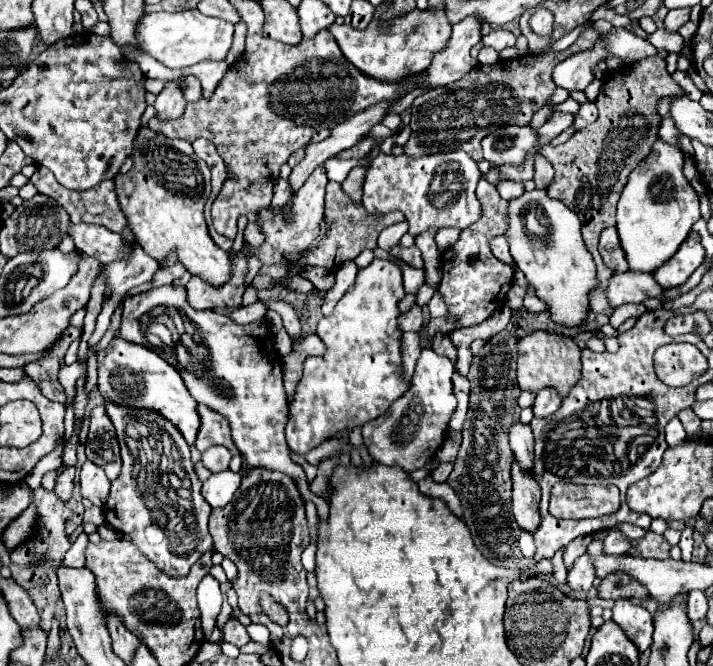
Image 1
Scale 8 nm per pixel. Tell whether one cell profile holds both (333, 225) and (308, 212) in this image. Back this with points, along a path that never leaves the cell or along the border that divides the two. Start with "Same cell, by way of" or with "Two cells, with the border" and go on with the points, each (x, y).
Two cells, with the border (263, 266), (292, 264), (302, 251), (309, 250), (309, 248), (315, 246), (315, 242), (317, 242), (322, 234), (325, 192), (329, 181)

